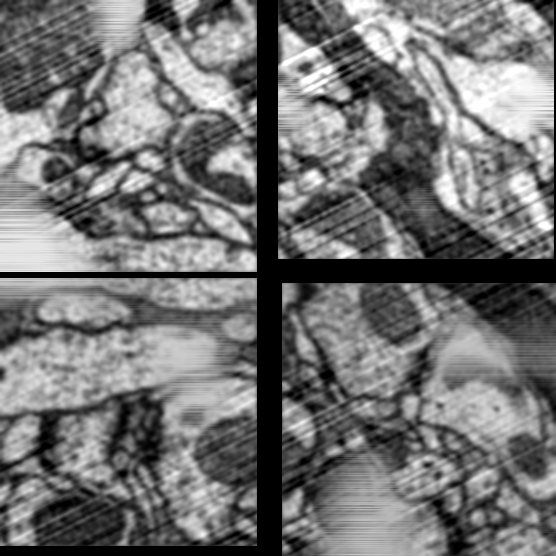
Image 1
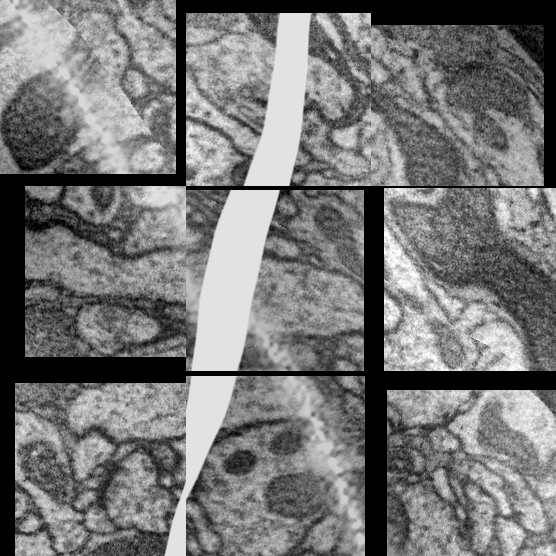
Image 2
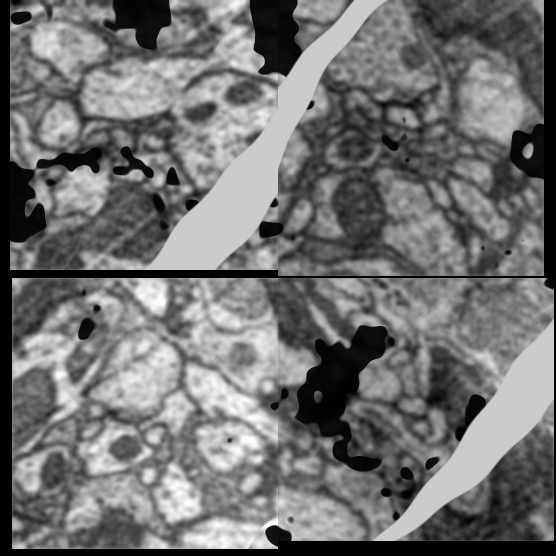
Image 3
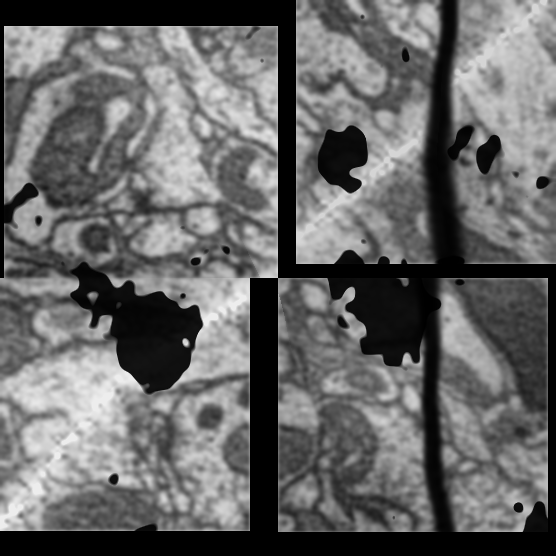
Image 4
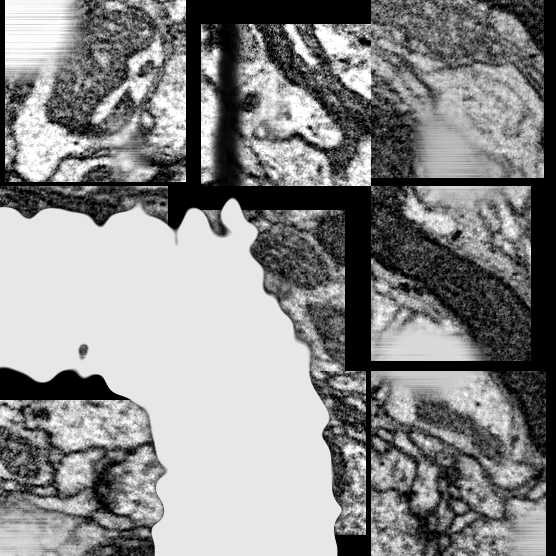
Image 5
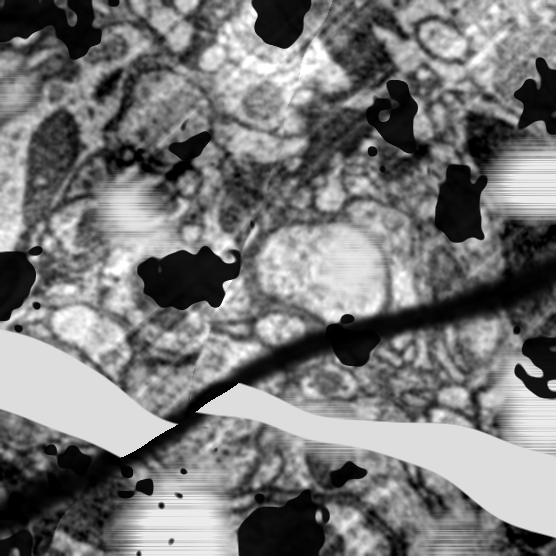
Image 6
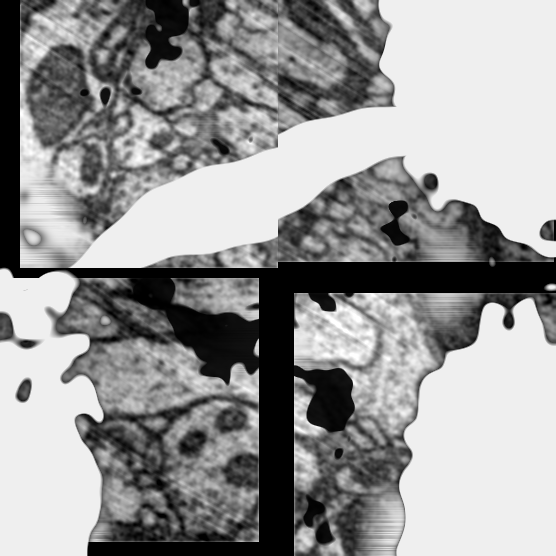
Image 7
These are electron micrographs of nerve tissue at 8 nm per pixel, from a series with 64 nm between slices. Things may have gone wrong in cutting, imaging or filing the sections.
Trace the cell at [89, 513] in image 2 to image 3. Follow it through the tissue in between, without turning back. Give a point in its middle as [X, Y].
[43, 190]

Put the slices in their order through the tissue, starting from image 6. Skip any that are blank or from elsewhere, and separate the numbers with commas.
6, 3, 7, 2, 4, 5, 1

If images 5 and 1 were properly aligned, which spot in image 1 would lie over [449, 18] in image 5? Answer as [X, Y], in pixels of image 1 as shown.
[470, 6]

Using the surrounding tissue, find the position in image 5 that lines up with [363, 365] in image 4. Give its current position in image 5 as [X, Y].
[338, 397]

